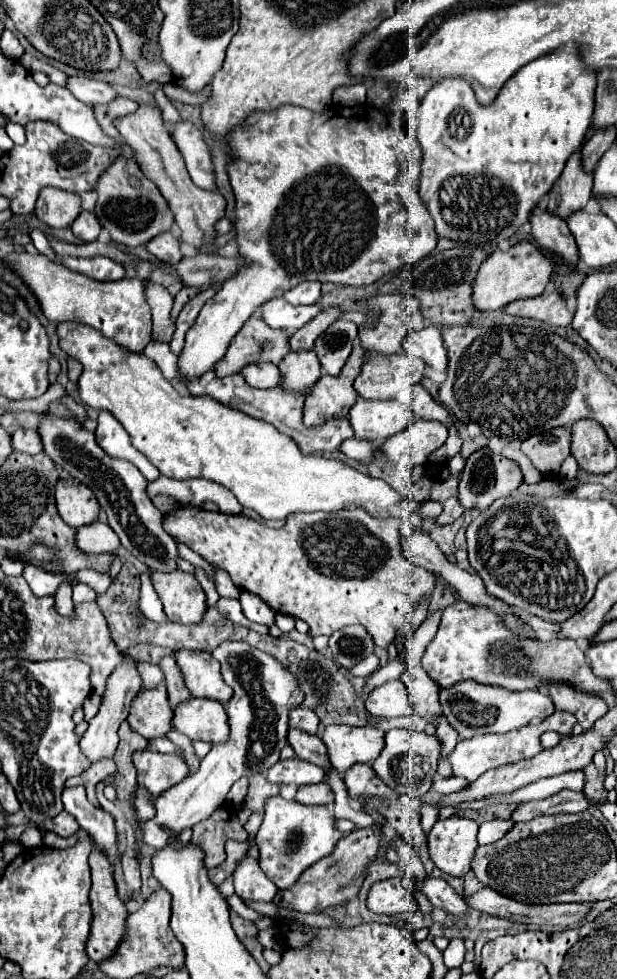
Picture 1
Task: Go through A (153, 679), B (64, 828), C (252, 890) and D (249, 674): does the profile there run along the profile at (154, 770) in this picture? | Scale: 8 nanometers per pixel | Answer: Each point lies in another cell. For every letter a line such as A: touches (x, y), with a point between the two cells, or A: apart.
A: apart
B: apart
C: apart
D: touches (172, 785)

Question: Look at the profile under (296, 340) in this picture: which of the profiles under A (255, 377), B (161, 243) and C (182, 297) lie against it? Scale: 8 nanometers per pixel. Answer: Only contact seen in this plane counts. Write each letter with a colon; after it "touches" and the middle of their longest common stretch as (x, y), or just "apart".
A: apart
B: apart
C: apart

